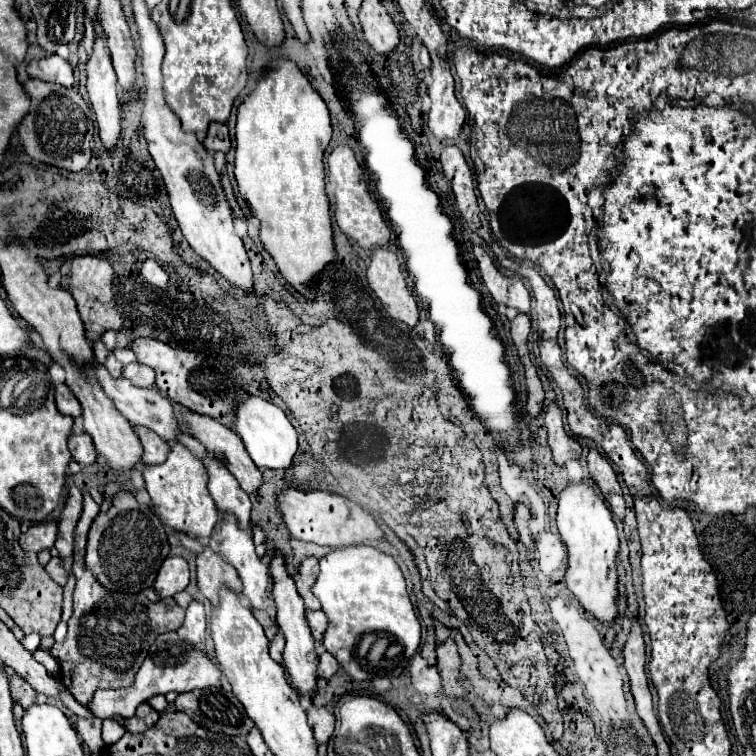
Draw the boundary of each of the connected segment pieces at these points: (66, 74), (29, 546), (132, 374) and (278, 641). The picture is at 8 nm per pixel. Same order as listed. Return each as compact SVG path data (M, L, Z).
M52 54L48 58L32 60L26 68L28 68L28 74L32 78L38 78L42 82L56 82L56 84L62 84L66 88L70 88L74 84L72 66L56 54Z
M42 522L42 524L30 526L28 532L20 534L18 540L26 552L42 552L42 550L50 550L54 546L56 534L58 534L56 522Z
M132 362L122 370L122 376L128 378L138 388L154 388L154 370L140 362Z
M278 632L278 634L274 636L274 640L270 642L270 656L272 656L278 664L282 664L282 650L284 650L284 636L282 636L282 632Z

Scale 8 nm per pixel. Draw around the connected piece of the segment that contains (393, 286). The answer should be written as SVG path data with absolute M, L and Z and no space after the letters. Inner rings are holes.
M374 248L372 262L368 266L368 284L380 298L386 312L414 326L418 322L418 306L406 284L398 256L388 248Z

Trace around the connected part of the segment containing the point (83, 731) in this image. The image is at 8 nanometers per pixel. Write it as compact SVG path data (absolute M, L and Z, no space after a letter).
M78 718L76 732L82 738L82 742L90 748L90 754L100 754L100 750L104 748L104 740L100 736L100 732L102 732L102 720L98 720L98 718L94 718L94 720Z

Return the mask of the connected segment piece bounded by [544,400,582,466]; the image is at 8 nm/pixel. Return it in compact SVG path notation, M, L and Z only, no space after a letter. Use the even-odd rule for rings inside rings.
M552 400L546 406L544 422L546 422L546 428L548 428L548 444L552 448L556 464L562 466L566 460L580 458L580 454L582 454L580 442L576 438L568 436L568 432L564 428L564 422L562 422L562 412L560 412L556 400Z

